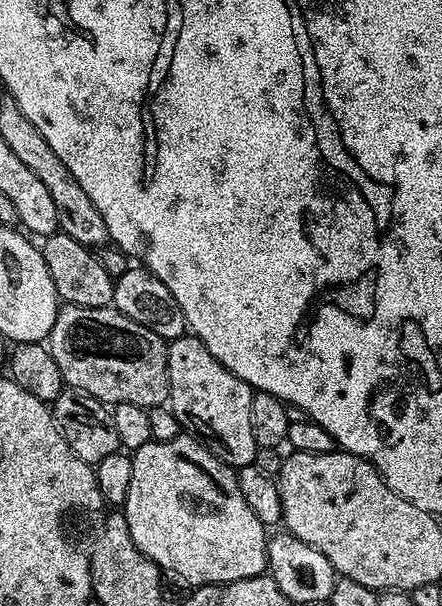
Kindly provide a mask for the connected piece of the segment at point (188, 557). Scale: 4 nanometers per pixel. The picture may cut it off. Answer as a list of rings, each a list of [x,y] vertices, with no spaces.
[[[189,434],[177,436],[168,442],[149,440],[144,446],[133,449],[130,461],[132,462],[132,483],[128,486],[128,498],[124,505],[124,515],[128,522],[128,534],[132,534],[132,542],[136,542],[139,550],[163,573],[169,574],[169,572],[171,572],[172,575],[179,576],[179,578],[186,583],[186,586],[197,586],[200,584],[220,584],[225,586],[236,582],[240,578],[260,576],[267,571],[267,525],[262,524],[260,518],[256,518],[256,514],[252,514],[252,506],[248,506],[248,502],[244,502],[244,494],[240,494],[237,471],[231,468],[230,465],[220,462],[220,458],[213,456],[210,451],[202,445],[201,440]]]

